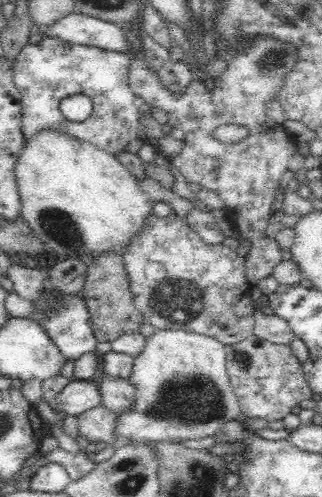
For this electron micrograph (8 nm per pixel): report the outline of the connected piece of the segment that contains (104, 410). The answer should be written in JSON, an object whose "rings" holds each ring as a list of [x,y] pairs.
{"rings":[[[104,404],[94,407],[76,415],[79,435],[91,442],[102,442],[107,445],[117,445],[114,440],[114,427],[117,413]]]}

